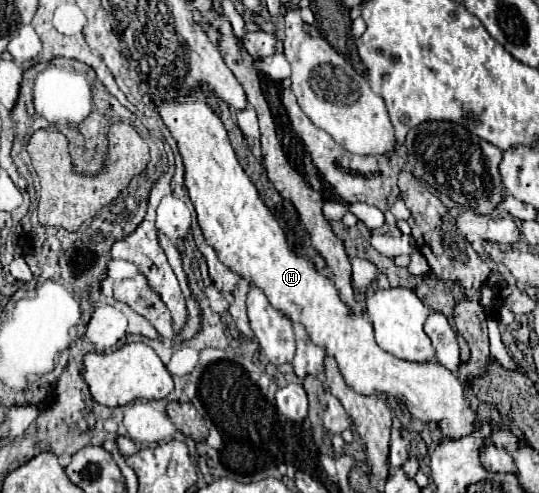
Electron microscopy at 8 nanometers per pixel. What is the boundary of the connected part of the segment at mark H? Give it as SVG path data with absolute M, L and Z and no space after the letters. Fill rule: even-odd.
M189 95L175 99L173 103L163 101L157 105L157 111L177 139L185 163L185 185L195 205L199 227L219 259L231 271L263 289L269 303L289 321L301 323L311 341L321 343L327 355L335 357L345 383L355 393L375 395L383 391L407 405L413 417L439 423L449 439L469 435L477 421L473 409L465 401L463 383L435 361L403 361L375 343L369 319L351 311L339 297L335 285L323 277L307 257L297 255L287 245L283 227L239 165L227 131L209 105L201 97Z

